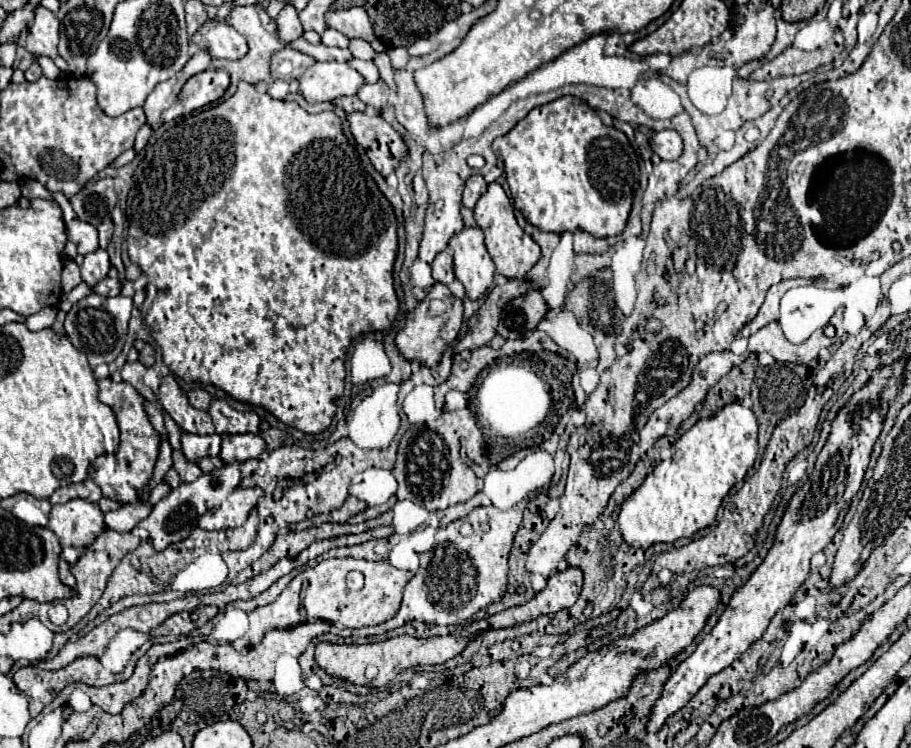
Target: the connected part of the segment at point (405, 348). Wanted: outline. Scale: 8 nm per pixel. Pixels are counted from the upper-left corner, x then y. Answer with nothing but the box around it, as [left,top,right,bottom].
[395,284,463,368]

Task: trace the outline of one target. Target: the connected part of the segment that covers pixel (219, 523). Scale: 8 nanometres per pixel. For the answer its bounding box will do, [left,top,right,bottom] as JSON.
[199,488,261,530]

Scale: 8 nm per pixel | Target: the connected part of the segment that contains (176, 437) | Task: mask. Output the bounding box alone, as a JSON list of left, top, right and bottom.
[163,410,183,450]

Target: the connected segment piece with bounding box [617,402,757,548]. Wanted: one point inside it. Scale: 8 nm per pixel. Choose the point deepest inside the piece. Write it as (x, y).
(681, 496)

